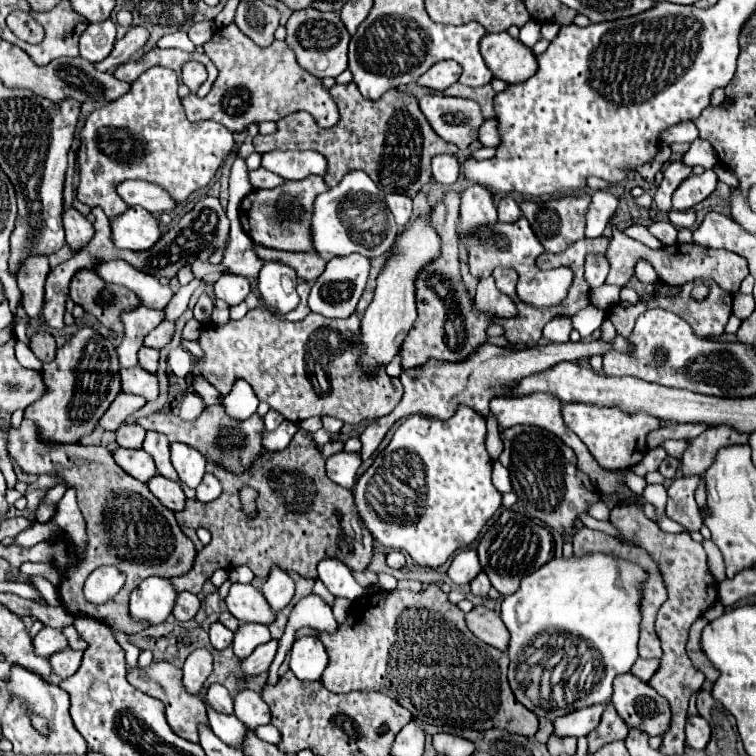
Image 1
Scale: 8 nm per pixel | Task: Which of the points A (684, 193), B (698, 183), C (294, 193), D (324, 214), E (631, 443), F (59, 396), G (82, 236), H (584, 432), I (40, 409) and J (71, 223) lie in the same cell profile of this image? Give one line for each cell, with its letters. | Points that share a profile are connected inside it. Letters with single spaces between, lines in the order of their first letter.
A B
C
D
E H
F I
G J

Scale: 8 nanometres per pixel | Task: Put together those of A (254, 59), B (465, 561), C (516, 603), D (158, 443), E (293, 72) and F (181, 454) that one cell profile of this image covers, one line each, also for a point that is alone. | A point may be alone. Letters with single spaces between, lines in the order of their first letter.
A E
B
C
D
F

